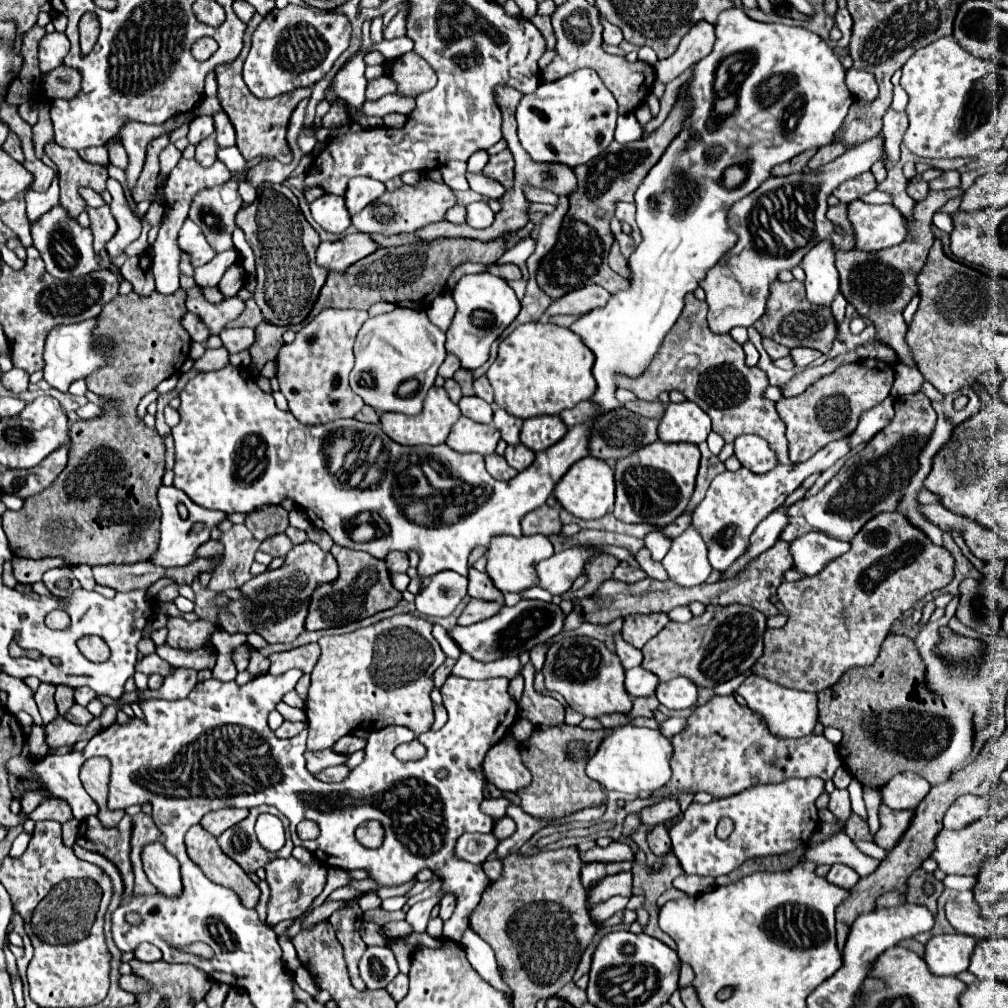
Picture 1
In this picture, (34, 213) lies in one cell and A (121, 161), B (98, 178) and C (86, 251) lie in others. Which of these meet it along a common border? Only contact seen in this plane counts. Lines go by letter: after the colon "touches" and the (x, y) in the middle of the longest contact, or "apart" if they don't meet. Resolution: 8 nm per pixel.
A: apart
B: touches (58, 188)
C: touches (45, 213)

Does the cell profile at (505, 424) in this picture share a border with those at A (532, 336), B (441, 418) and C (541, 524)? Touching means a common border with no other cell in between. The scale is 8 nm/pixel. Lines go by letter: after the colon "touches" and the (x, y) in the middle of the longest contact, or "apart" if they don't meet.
A: touches (508, 412)
B: apart
C: apart

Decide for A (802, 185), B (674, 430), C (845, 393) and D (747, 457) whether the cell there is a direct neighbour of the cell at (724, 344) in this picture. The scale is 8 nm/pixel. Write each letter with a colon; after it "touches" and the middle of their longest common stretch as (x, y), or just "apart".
A: touches (707, 323)
B: touches (703, 410)
C: touches (784, 432)
D: touches (765, 440)

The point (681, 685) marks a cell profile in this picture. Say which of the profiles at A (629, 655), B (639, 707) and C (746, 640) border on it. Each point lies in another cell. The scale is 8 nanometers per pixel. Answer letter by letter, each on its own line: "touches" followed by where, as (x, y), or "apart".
A: apart
B: touches (658, 700)
C: touches (684, 677)

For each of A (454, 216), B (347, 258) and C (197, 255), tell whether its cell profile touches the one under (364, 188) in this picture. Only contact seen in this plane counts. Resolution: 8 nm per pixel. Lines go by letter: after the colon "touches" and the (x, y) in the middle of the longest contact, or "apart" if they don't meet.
A: apart
B: apart
C: apart

